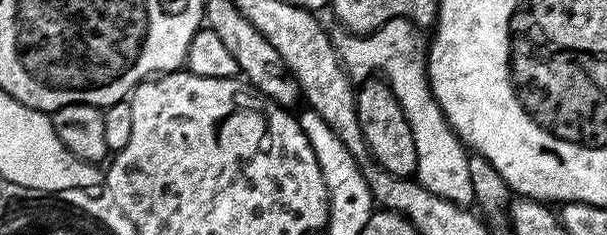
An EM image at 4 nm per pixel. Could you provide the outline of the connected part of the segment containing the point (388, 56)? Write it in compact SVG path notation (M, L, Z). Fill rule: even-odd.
M396 18L383 24L372 34L340 33L332 35L333 47L341 58L341 65L350 75L378 74L395 92L417 145L416 181L420 182L423 188L427 188L427 192L443 196L443 200L451 200L457 206L472 207L475 199L471 188L471 172L467 168L469 163L467 147L450 128L449 121L443 116L431 92L427 50L423 42L417 39L418 27L408 18Z

